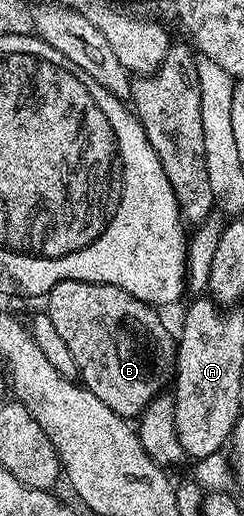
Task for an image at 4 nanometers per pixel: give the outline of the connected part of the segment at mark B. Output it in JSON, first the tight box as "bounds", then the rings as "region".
{"bounds":[47,279,175,421],"region":[[[61,279],[59,285],[49,290],[47,296],[47,313],[59,337],[71,349],[71,357],[75,357],[75,365],[80,382],[107,409],[111,409],[124,419],[133,421],[144,411],[152,399],[162,394],[165,378],[170,378],[175,367],[175,339],[165,328],[165,323],[160,319],[158,312],[152,306],[138,299],[133,299],[131,293],[119,289],[110,283],[84,283]]]}

